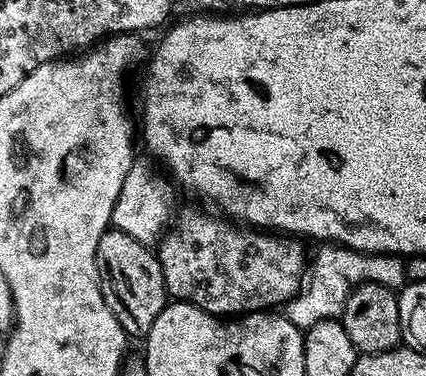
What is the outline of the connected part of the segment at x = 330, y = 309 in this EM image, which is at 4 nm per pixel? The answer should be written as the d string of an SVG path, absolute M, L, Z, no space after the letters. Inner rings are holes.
M327 243L319 246L319 251L313 252L308 263L308 274L304 280L304 286L289 303L285 304L284 314L292 325L305 329L316 325L321 319L338 319L341 316L344 305L348 301L351 290L359 283L379 283L391 289L401 289L406 286L406 264L396 255L366 255L362 251L353 251L351 247L344 247L336 243Z

